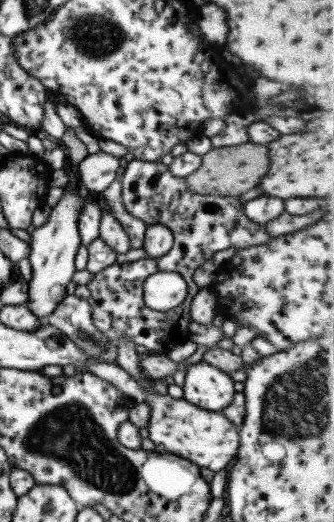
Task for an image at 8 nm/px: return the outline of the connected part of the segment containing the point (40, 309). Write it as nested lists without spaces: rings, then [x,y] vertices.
[[[76,189],[63,190],[58,203],[50,209],[50,215],[44,225],[34,228],[27,244],[30,248],[28,265],[30,265],[30,280],[27,282],[28,298],[25,306],[40,322],[44,322],[56,305],[67,296],[64,287],[71,281],[74,270],[74,255],[79,246],[77,233],[78,212],[82,208],[82,199]]]

